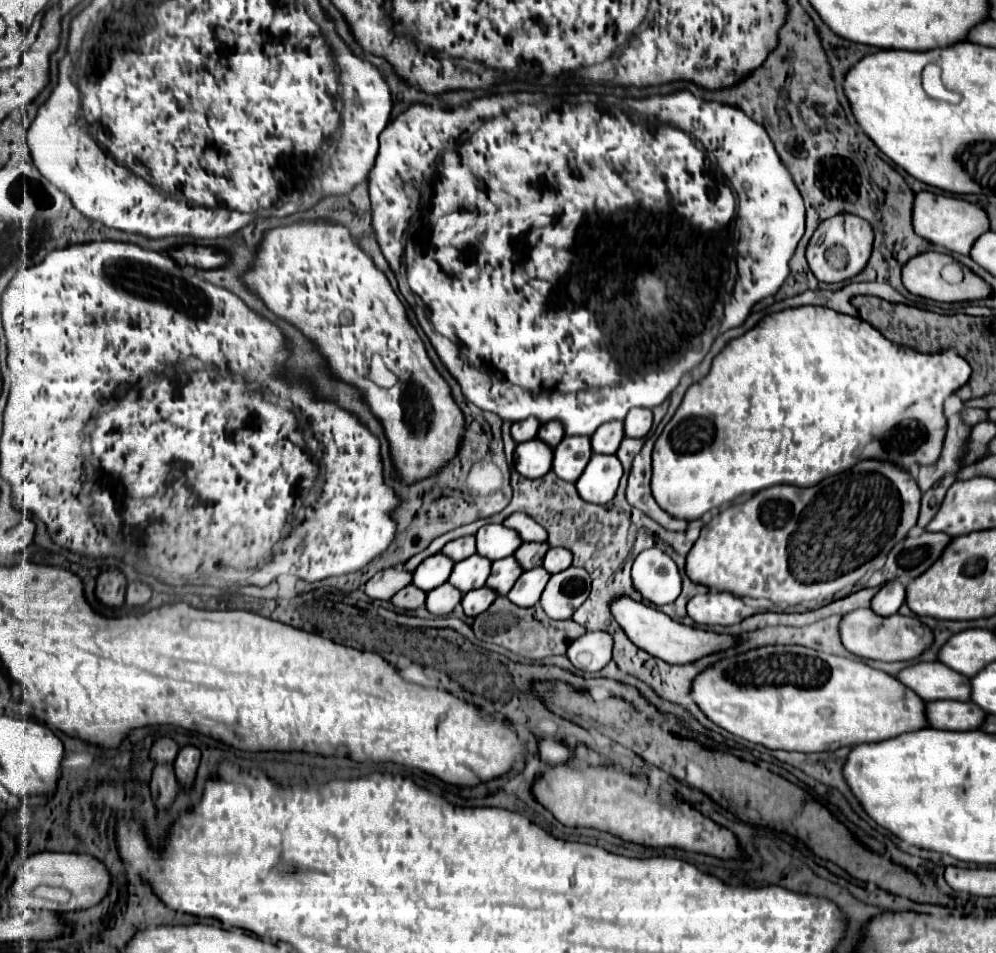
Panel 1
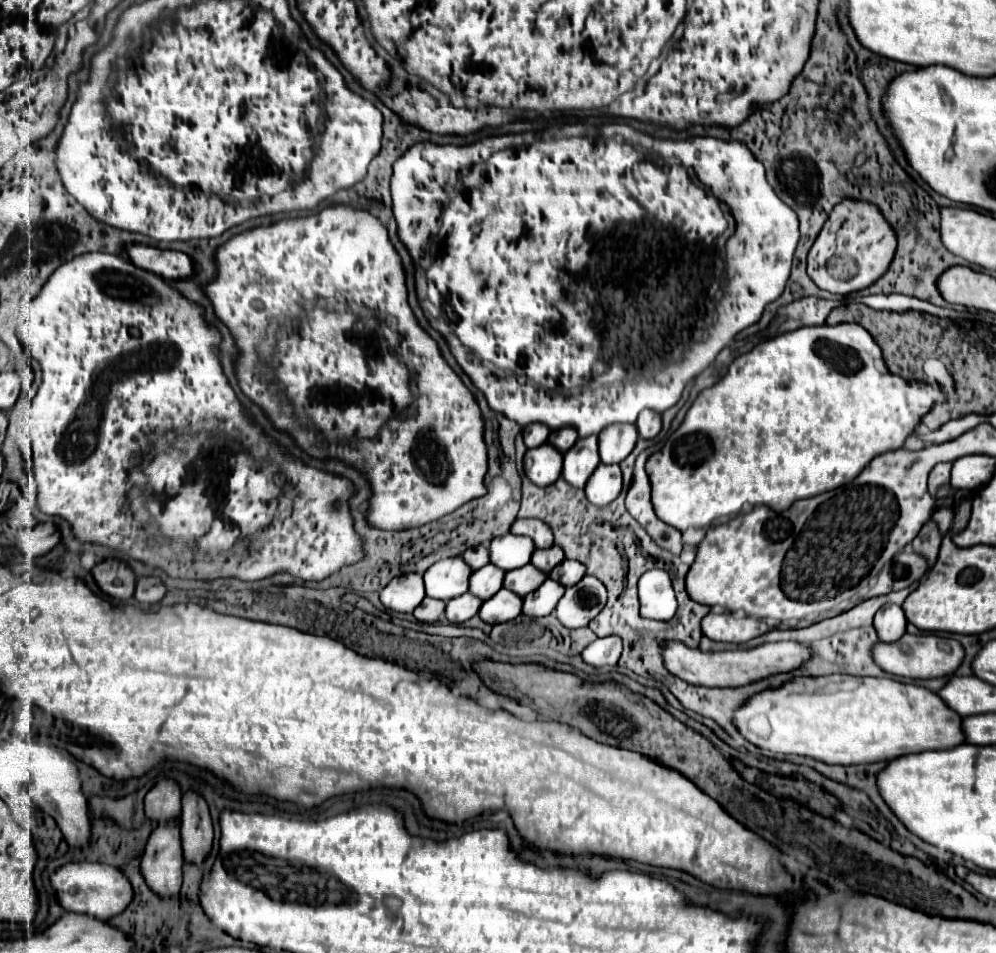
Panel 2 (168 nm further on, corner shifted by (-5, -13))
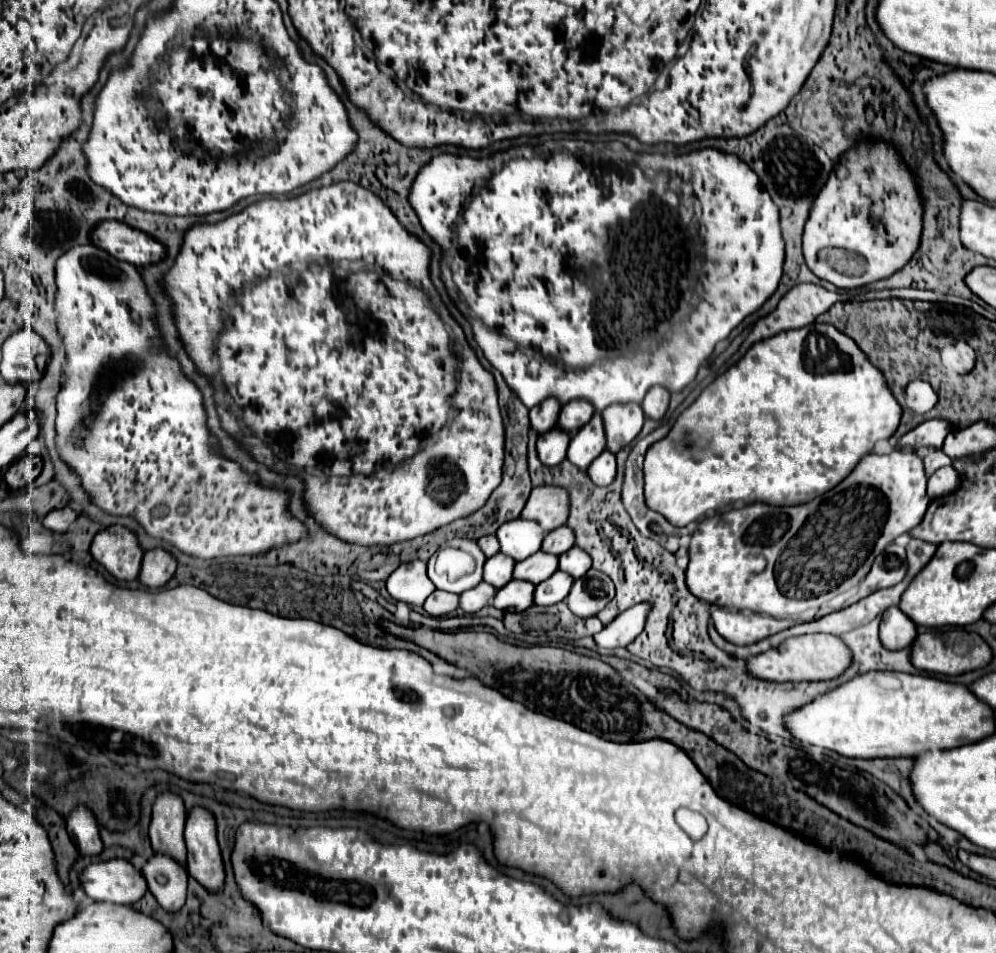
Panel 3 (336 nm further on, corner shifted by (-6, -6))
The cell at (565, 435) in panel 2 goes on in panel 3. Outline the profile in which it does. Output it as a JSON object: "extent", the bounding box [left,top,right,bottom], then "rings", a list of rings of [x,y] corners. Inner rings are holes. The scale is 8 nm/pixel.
{"extent":[557,398,595,434],"rings":[[[577,398],[567,402],[567,406],[561,408],[557,426],[567,430],[569,434],[575,434],[583,424],[591,420],[593,414],[595,414],[595,408],[591,406],[591,402],[583,402],[583,398]]]}

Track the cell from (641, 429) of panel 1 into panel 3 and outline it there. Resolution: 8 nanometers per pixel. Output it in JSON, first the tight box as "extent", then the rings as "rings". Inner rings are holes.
{"extent":[641,386,669,420],"rings":[[[653,386],[641,402],[645,416],[655,418],[655,420],[663,418],[663,414],[667,412],[667,406],[669,406],[669,392],[663,386]]]}

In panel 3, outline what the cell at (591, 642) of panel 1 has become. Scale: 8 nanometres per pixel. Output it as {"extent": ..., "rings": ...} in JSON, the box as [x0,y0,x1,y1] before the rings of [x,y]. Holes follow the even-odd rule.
{"extent":[593,604,651,648],"rings":[[[637,604],[625,612],[621,612],[611,624],[607,624],[601,632],[597,632],[593,638],[597,646],[601,648],[619,648],[627,646],[631,640],[635,640],[643,632],[643,624],[647,618],[651,606]]]}

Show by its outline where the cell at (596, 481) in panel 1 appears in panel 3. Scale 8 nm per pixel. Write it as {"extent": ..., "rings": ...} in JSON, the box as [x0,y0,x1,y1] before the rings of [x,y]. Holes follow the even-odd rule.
{"extent":[587,450,615,486],"rings":[[[605,450],[591,462],[587,474],[597,486],[609,486],[615,480],[615,468],[615,456],[609,450]]]}

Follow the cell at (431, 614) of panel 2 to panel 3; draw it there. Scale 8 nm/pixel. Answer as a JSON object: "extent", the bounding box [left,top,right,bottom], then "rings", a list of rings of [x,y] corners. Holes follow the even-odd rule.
{"extent":[423,590,459,616],"rings":[[[435,590],[423,604],[429,616],[447,616],[449,612],[457,610],[457,606],[459,606],[459,594],[441,592],[441,590]]]}

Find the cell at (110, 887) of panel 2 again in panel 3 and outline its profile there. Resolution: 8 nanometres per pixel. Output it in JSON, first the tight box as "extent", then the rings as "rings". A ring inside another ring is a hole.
{"extent":[81,858,147,904],"rings":[[[123,858],[87,866],[81,882],[87,896],[97,902],[135,904],[147,892],[147,880],[141,870]]]}

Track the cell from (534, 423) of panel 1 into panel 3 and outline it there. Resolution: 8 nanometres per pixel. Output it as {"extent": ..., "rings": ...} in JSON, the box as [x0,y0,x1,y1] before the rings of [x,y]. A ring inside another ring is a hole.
{"extent":[529,398,559,434],"rings":[[[545,398],[539,406],[533,406],[531,412],[529,412],[529,418],[531,418],[531,426],[543,434],[547,430],[551,430],[557,422],[557,416],[559,416],[559,400],[557,398]]]}

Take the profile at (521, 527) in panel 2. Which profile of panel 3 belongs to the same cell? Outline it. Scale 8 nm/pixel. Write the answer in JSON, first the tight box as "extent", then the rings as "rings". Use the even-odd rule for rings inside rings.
{"extent":[521,486,569,532],"rings":[[[537,486],[533,488],[521,518],[535,520],[545,532],[551,532],[567,522],[569,494],[559,486]]]}

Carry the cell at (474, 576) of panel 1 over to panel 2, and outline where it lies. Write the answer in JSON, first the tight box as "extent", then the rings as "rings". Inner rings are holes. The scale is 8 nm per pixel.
{"extent":[468,563,504,601],"rings":[[[488,563],[488,565],[484,565],[482,569],[472,571],[468,593],[472,593],[472,595],[476,595],[478,599],[486,601],[486,599],[494,597],[494,595],[500,591],[502,579],[504,579],[504,571],[498,569],[496,565]]]}

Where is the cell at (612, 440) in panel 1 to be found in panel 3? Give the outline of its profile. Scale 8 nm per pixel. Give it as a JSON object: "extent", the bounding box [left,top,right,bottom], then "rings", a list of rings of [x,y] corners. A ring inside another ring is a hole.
{"extent":[603,404,645,452],"rings":[[[611,404],[603,410],[605,434],[607,434],[607,450],[617,452],[627,446],[639,432],[645,420],[645,414],[639,404]]]}

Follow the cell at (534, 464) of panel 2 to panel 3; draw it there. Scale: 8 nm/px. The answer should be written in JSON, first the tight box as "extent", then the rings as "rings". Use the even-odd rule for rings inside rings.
{"extent":[537,426,571,466],"rings":[[[557,426],[551,428],[547,434],[541,434],[539,440],[537,440],[539,460],[545,466],[557,466],[559,462],[565,460],[569,440],[571,440],[571,436],[563,434],[563,430],[559,430]]]}

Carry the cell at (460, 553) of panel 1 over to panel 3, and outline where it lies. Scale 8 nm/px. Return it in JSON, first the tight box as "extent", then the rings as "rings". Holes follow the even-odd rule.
{"extent":[477,534,499,558],"rings":[[[495,534],[493,536],[483,536],[477,542],[479,542],[479,546],[481,546],[481,550],[485,552],[487,558],[491,558],[491,556],[495,556],[495,552],[499,552],[499,540],[497,540]]]}

